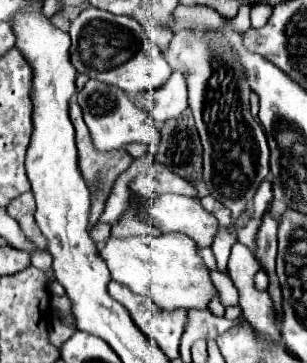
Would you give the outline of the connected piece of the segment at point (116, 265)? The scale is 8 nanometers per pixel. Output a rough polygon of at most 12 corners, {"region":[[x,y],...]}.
{"region":[[182,234],[110,236],[112,280],[162,308],[206,308],[216,288]]}

